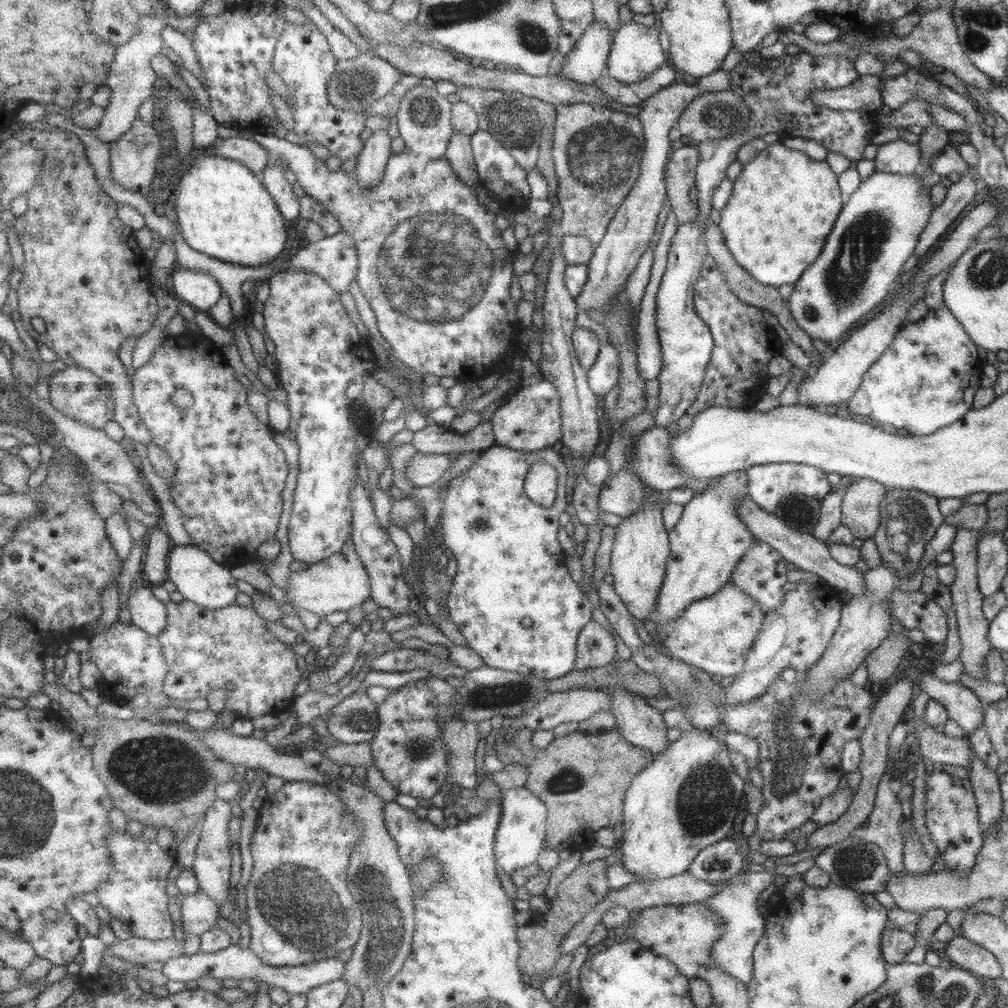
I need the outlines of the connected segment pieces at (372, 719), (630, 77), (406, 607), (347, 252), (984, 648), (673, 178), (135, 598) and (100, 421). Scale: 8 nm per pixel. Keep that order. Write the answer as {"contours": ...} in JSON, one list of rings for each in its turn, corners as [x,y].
{"contours":[[[[356,690],[340,701],[326,723],[337,743],[371,743],[380,727],[378,705],[366,693]]],[[[630,21],[621,23],[613,34],[613,42],[610,46],[610,54],[607,56],[604,76],[618,80],[623,84],[631,84],[642,81],[652,72],[655,72],[666,62],[665,52],[658,42],[659,25],[654,23],[649,27]]],[[[357,476],[357,486],[353,489],[352,501],[356,508],[354,516],[354,533],[351,536],[356,544],[356,551],[362,558],[363,564],[369,573],[372,582],[372,598],[380,607],[389,609],[395,615],[411,614],[411,588],[405,582],[403,575],[403,560],[395,546],[395,542],[389,538],[387,529],[381,526],[373,503],[367,496],[367,490],[363,488],[361,480]]],[[[341,229],[327,239],[308,243],[297,251],[287,269],[320,274],[340,294],[348,291],[351,282],[356,281],[359,263],[353,237]]],[[[955,525],[955,536],[951,541],[949,551],[952,552],[951,564],[955,567],[955,578],[948,585],[951,596],[951,609],[956,614],[956,628],[961,643],[960,658],[963,663],[963,673],[971,678],[986,680],[982,671],[982,664],[987,651],[990,649],[986,632],[988,631],[988,620],[983,618],[981,606],[984,598],[978,591],[976,583],[976,548],[978,543],[978,530],[971,530],[961,525]]],[[[678,144],[663,169],[666,196],[678,223],[698,220],[697,205],[687,197],[689,188],[694,185],[698,160],[699,153],[695,147]]],[[[145,582],[142,587],[130,593],[128,607],[131,620],[139,628],[159,637],[168,625],[168,609],[165,603],[154,595],[152,586]]],[[[67,367],[48,378],[50,400],[61,413],[78,419],[79,422],[103,430],[107,422],[116,420],[116,404],[109,383],[82,367]]]]}

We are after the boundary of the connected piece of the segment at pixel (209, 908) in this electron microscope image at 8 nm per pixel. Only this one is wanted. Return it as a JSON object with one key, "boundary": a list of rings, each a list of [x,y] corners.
{"boundary":[[[201,889],[195,894],[182,896],[181,901],[183,942],[187,936],[200,937],[217,924],[220,904],[207,892]]]}

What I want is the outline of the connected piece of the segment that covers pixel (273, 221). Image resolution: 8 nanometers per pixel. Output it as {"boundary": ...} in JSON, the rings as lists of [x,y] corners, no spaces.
{"boundary":[[[212,151],[203,152],[200,157],[192,160],[187,174],[182,175],[175,197],[178,228],[186,241],[203,254],[225,262],[258,267],[275,262],[275,258],[285,250],[285,242],[289,238],[286,219],[261,176],[244,162],[215,155]]]}

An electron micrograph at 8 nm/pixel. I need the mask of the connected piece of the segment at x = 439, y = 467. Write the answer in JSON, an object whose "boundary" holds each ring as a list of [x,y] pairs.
{"boundary":[[[418,452],[415,459],[407,465],[407,480],[420,486],[433,486],[445,478],[451,470],[451,458],[447,454],[423,454]]]}

